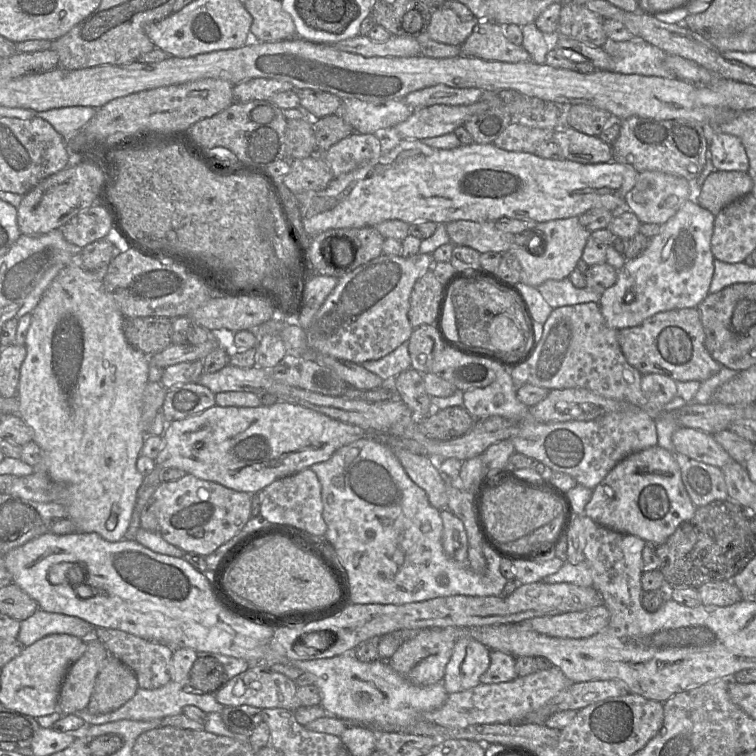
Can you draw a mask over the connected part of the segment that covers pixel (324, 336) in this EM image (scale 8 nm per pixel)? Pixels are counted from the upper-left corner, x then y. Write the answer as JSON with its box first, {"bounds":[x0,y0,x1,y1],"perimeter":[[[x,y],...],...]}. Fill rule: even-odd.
{"bounds":[305,253,433,364],"perimeter":[[[382,253],[343,275],[305,330],[308,346],[321,354],[356,364],[378,360],[390,354],[408,341],[412,334],[413,328],[408,319],[411,291],[415,282],[431,269],[433,264],[432,254],[418,253],[404,258]]]}

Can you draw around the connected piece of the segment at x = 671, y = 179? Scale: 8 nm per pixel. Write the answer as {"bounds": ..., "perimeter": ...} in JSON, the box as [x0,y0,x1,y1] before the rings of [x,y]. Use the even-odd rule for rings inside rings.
{"bounds":[626,171,691,225],"perimeter":[[[642,171],[637,176],[634,187],[626,194],[626,208],[632,211],[641,223],[664,225],[689,200],[691,186],[683,177],[658,171]]]}

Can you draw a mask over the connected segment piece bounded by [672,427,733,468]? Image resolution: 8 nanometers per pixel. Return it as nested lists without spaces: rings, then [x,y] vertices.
[[[680,427],[672,435],[672,443],[676,453],[711,466],[722,468],[733,461],[711,434],[700,430]]]

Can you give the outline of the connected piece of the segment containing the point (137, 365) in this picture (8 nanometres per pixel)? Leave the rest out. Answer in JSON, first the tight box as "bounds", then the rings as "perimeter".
{"bounds":[17,263,149,542],"perimeter":[[[78,263],[65,266],[53,279],[39,303],[31,312],[31,324],[28,328],[25,348],[26,357],[20,369],[17,392],[17,414],[32,429],[33,440],[41,449],[41,461],[33,466],[34,471],[45,473],[53,482],[62,485],[62,497],[56,503],[62,504],[72,522],[76,532],[97,533],[109,542],[117,542],[125,537],[129,527],[131,515],[136,502],[138,489],[144,476],[137,470],[136,461],[141,453],[143,441],[146,437],[141,430],[141,414],[143,409],[143,394],[149,374],[149,357],[134,348],[127,341],[123,331],[124,316],[117,303],[104,286],[105,269],[87,270]]]}

